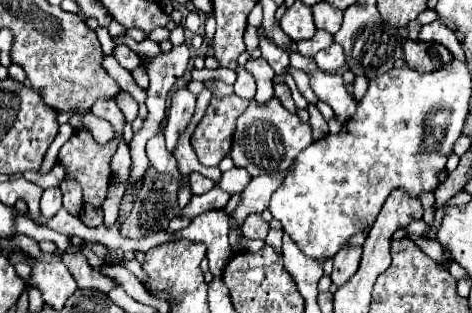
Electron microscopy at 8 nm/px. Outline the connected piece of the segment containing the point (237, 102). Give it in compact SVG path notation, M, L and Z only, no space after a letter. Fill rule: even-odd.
M231 95L227 99L211 99L205 117L191 137L191 145L203 165L215 167L223 155L231 149L231 135L235 129L235 119L245 111L247 101Z

